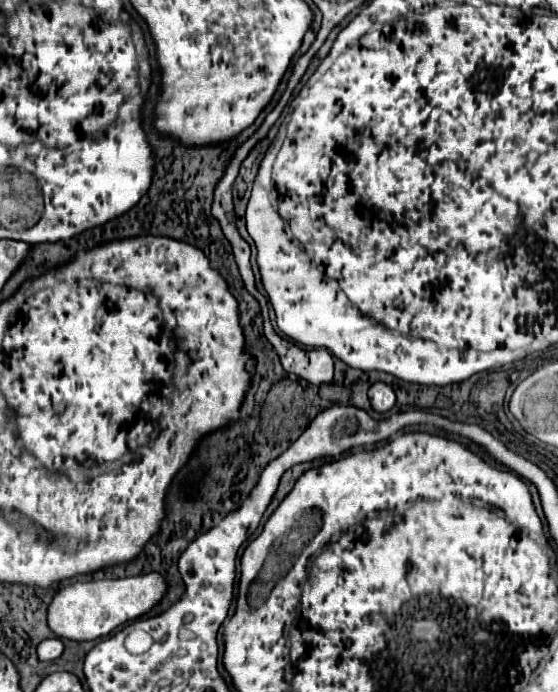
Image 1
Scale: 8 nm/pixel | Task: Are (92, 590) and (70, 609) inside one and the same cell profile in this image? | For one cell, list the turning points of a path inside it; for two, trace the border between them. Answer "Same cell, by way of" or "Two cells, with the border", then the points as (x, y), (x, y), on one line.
Same cell, by way of (81, 600)

